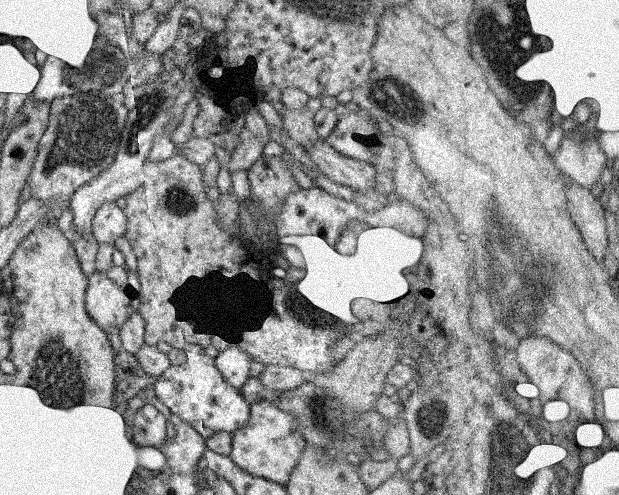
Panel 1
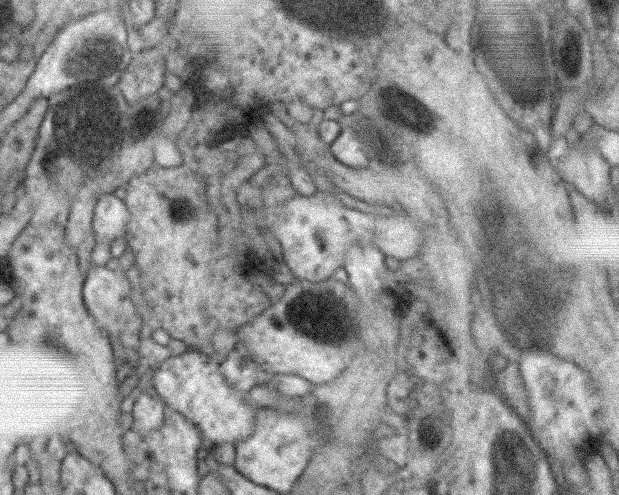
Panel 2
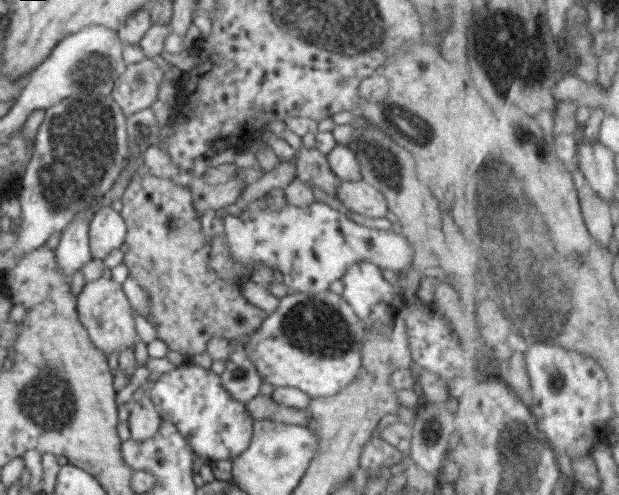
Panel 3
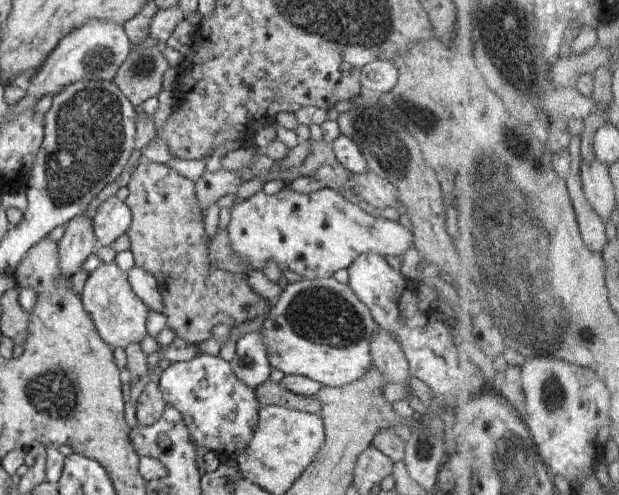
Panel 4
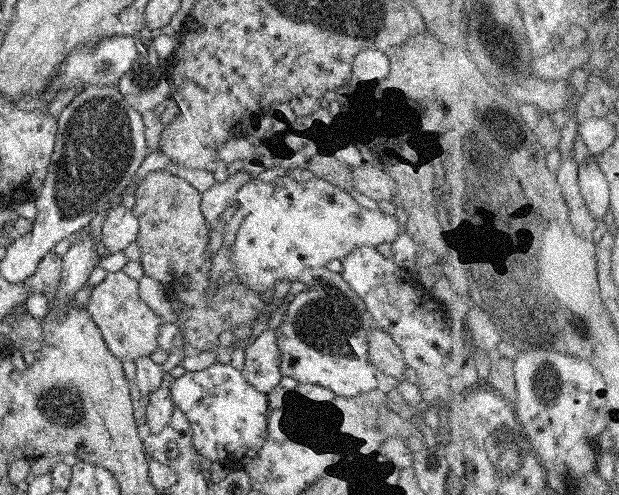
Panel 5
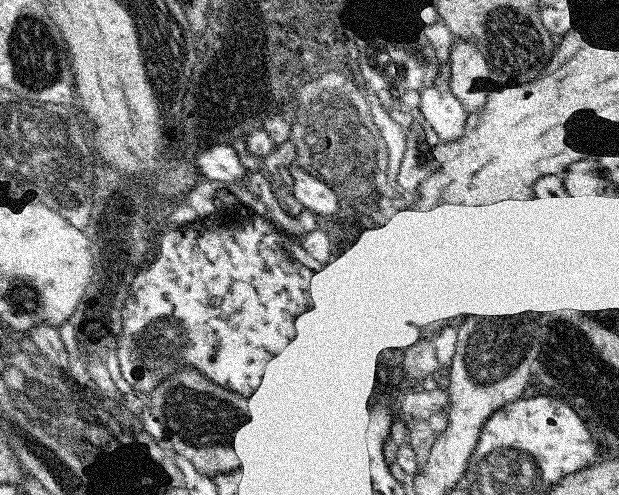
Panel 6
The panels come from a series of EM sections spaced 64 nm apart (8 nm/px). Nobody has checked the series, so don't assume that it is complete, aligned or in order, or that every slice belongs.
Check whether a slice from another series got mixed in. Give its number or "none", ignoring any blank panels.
6

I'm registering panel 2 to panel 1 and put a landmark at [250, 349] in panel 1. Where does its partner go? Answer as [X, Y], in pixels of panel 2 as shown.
[253, 358]

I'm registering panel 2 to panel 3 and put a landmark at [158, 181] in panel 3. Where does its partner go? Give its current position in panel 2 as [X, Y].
[163, 170]

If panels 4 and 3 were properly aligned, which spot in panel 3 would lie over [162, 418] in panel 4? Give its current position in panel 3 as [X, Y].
[157, 429]

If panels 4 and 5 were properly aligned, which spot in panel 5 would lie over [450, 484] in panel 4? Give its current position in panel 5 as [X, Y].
[458, 494]

